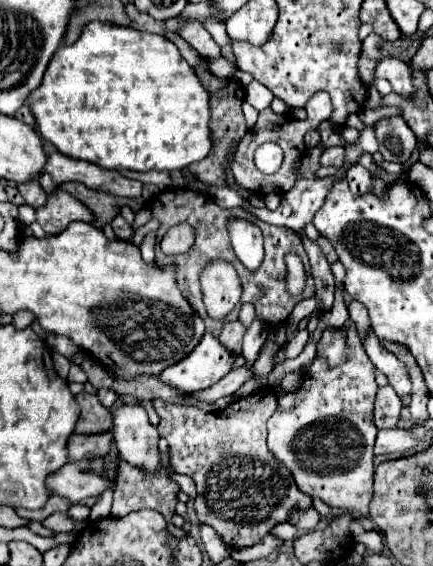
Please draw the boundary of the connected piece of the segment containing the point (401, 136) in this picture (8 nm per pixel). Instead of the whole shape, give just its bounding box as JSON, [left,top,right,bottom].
[375,116,417,164]

